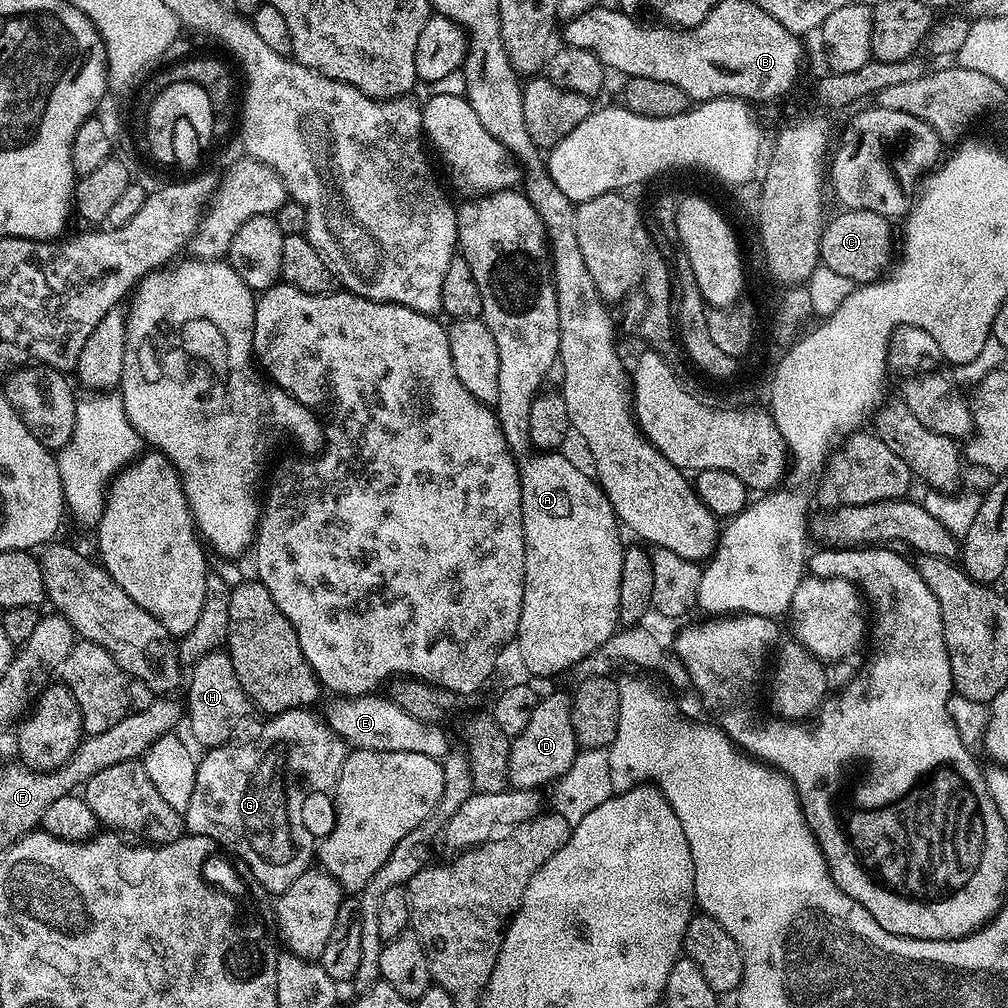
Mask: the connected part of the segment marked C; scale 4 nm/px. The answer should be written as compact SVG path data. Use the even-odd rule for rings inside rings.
M840 210L832 221L829 219L823 225L820 242L822 264L854 280L857 285L879 281L889 271L888 263L892 260L892 224L893 221L882 214Z

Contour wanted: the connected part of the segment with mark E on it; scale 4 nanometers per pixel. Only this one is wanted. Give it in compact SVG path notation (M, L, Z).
M384 694L367 696L337 695L322 712L323 719L334 734L344 740L349 749L378 750L379 752L409 752L426 754L430 758L443 761L450 751L444 728L439 724L418 722L411 714L406 714L402 706L389 700Z

